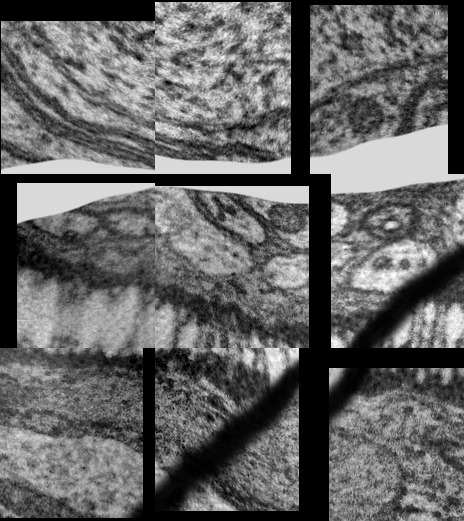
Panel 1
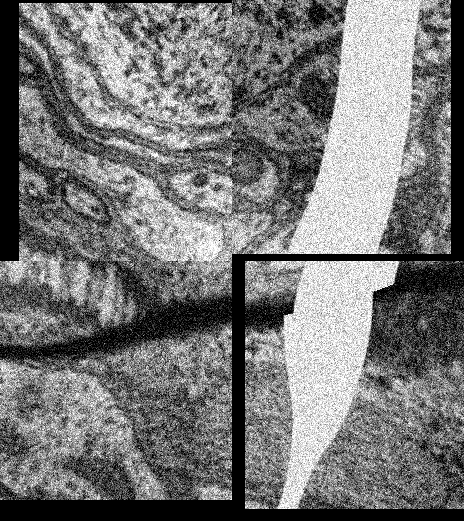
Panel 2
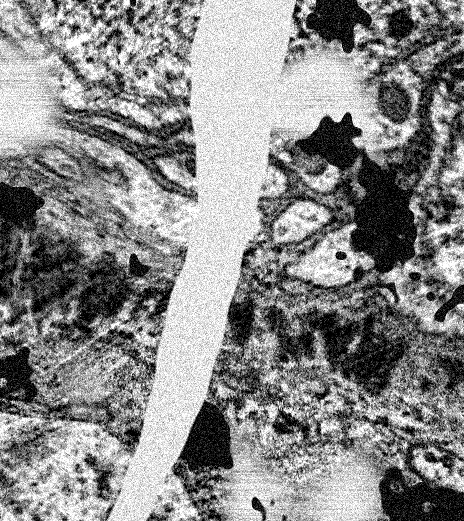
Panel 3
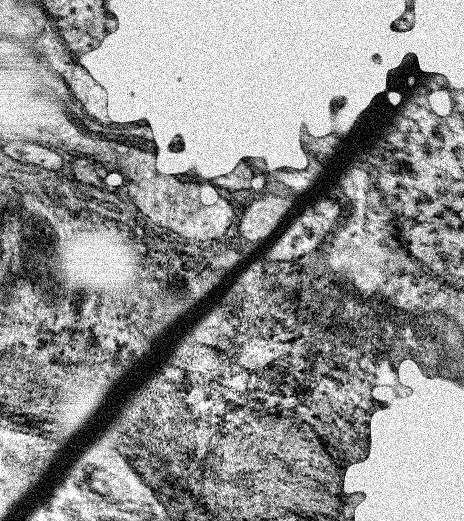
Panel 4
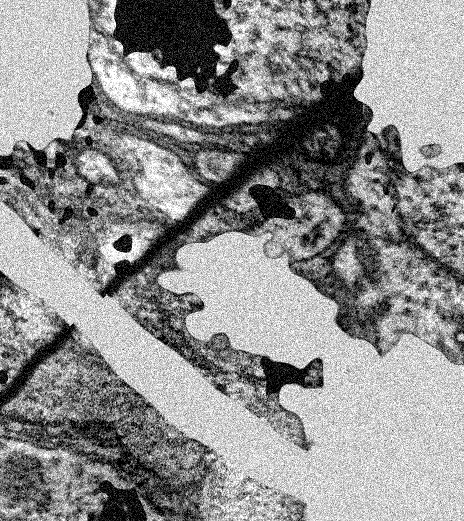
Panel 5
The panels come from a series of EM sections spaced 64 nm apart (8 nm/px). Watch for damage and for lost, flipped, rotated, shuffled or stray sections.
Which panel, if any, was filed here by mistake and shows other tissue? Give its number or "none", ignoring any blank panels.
none

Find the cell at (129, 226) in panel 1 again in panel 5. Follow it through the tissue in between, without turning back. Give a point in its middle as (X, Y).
(96, 167)

